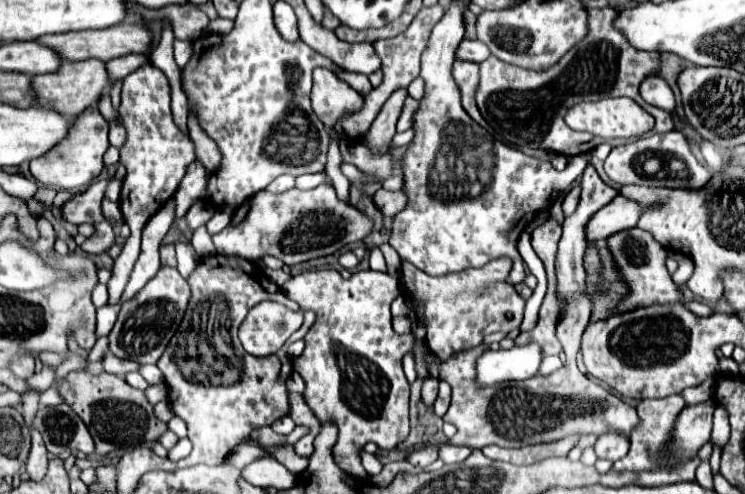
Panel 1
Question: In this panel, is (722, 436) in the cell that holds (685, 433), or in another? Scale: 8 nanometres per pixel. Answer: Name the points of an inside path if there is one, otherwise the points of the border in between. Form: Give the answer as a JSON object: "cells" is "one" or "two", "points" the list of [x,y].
{"cells":"two","points":[[712,441],[711,433],[713,430],[713,413],[717,405]]}

